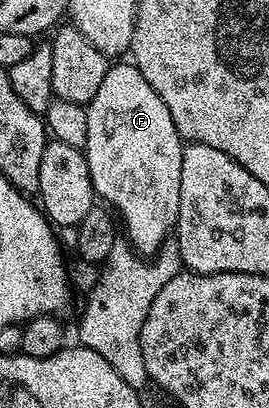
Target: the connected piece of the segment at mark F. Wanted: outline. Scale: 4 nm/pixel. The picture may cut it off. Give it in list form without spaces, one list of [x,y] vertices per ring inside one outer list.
[[[114,63],[109,66],[104,75],[104,80],[100,83],[100,88],[96,90],[96,95],[90,100],[86,106],[86,114],[88,115],[88,143],[85,147],[86,162],[88,163],[88,171],[92,175],[92,187],[95,194],[99,198],[102,197],[107,206],[126,224],[125,236],[128,238],[135,250],[142,255],[153,255],[167,244],[166,237],[175,232],[178,216],[180,215],[180,167],[182,166],[182,150],[184,142],[182,137],[176,131],[176,123],[172,123],[172,115],[168,115],[168,107],[164,107],[164,99],[160,99],[160,95],[156,95],[156,91],[152,91],[152,87],[148,87],[148,79],[144,79],[144,75],[140,75],[140,71],[133,63],[126,65],[118,65],[122,63]]]

